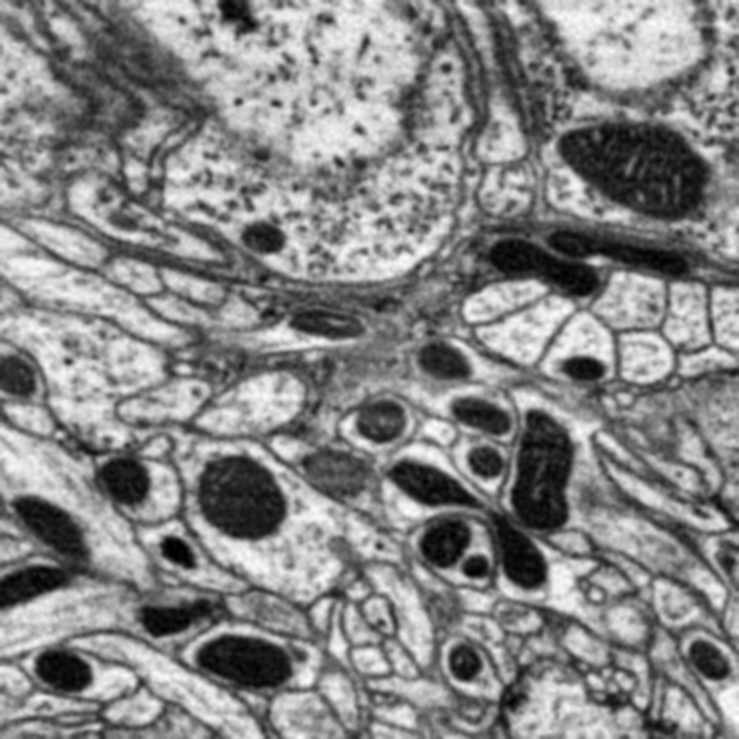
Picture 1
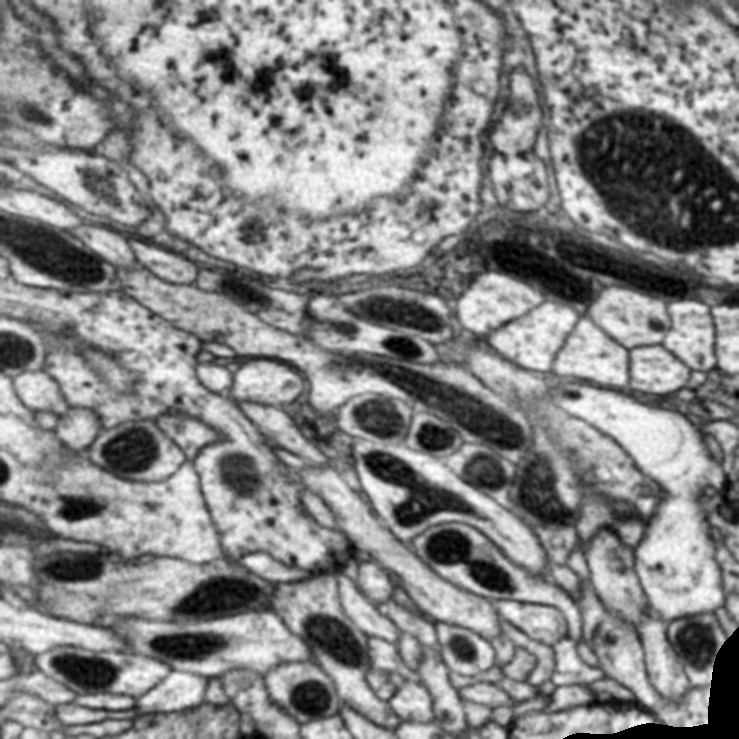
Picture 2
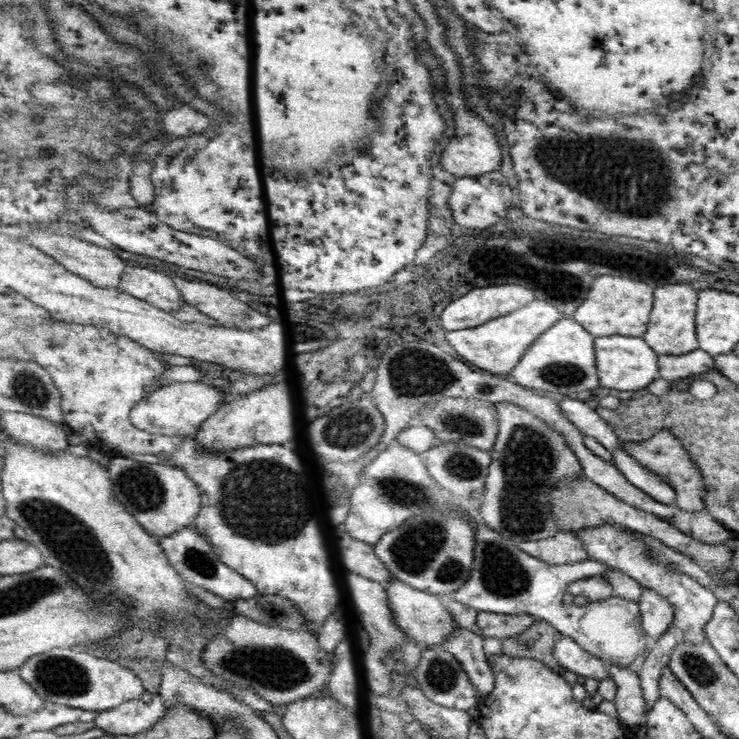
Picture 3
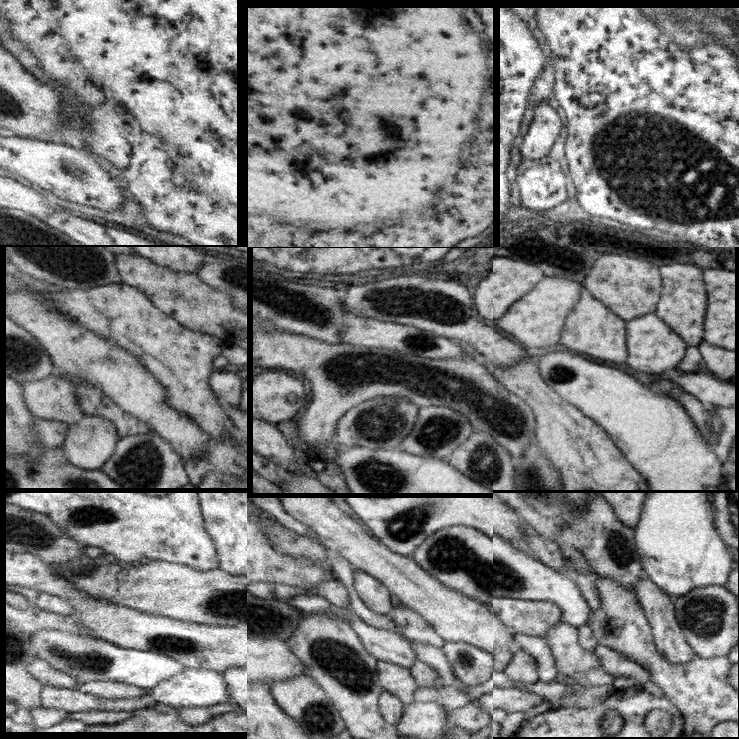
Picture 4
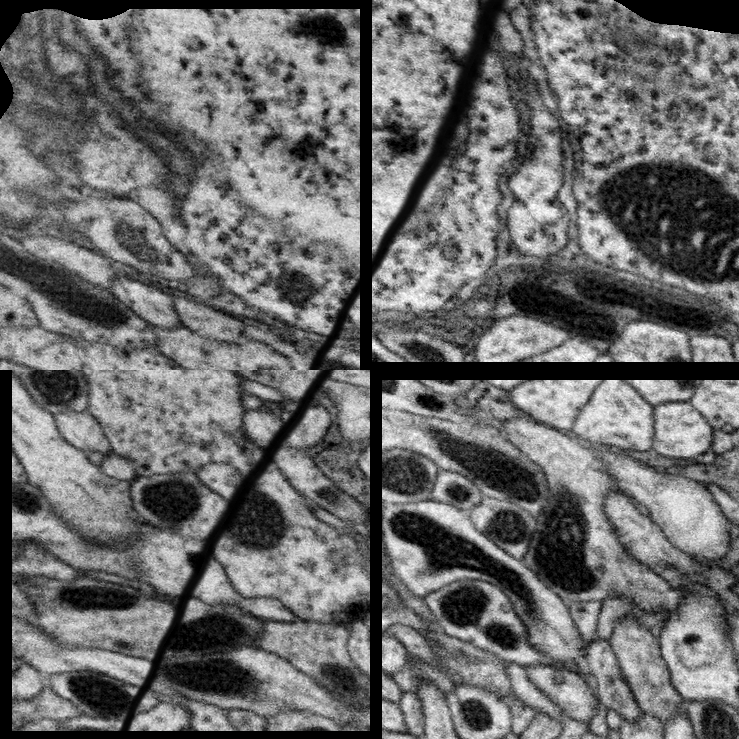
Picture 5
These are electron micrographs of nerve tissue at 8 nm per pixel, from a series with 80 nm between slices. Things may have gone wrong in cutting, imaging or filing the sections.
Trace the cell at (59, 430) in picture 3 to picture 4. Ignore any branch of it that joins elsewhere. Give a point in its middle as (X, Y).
(57, 399)

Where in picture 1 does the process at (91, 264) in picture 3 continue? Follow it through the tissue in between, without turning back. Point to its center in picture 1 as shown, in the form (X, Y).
(76, 248)

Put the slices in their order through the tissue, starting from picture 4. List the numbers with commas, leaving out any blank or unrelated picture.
4, 2, 5, 1, 3

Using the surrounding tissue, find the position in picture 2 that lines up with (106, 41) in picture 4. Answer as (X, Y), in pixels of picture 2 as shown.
(134, 45)

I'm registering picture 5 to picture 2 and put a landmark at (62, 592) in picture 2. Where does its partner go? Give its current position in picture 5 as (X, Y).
(89, 616)

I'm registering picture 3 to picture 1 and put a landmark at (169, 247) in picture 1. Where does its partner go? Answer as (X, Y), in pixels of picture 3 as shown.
(176, 251)

